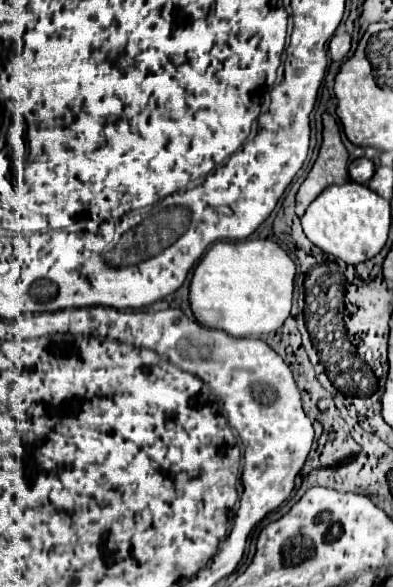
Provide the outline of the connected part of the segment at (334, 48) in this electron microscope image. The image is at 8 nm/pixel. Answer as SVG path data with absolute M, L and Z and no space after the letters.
M337 31L329 43L329 49L331 49L331 57L337 61L341 57L345 57L351 49L351 35L345 33L345 31Z

